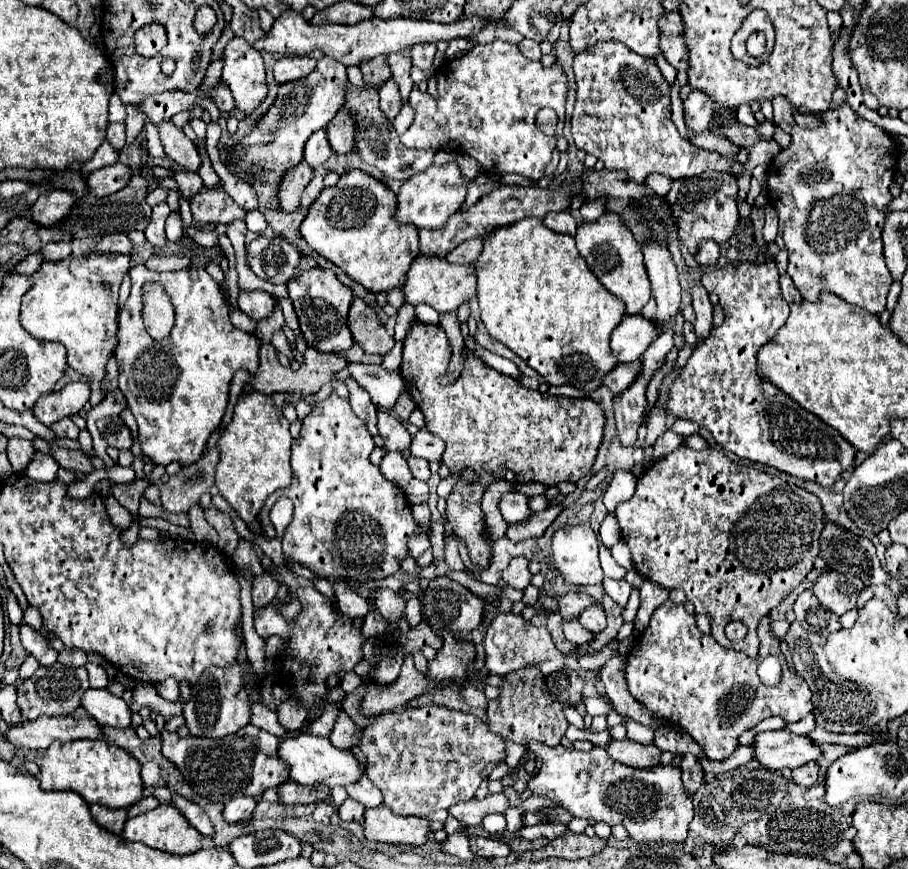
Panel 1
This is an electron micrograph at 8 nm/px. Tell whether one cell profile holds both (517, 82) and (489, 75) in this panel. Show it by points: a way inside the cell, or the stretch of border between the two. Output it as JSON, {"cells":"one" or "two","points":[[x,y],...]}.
{"cells":"one","points":[[503,81]]}

